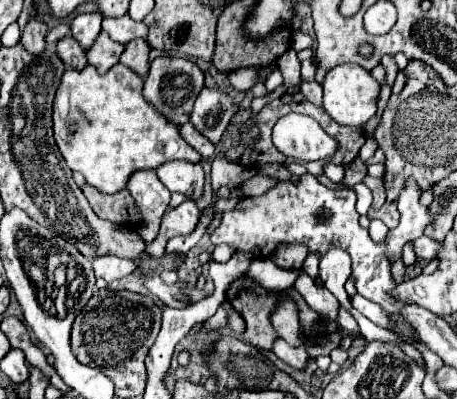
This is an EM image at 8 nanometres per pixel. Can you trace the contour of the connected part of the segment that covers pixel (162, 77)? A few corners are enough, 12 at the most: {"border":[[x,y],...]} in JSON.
{"border":[[157,57],[143,97],[169,121],[189,121],[203,71],[181,57]]}

